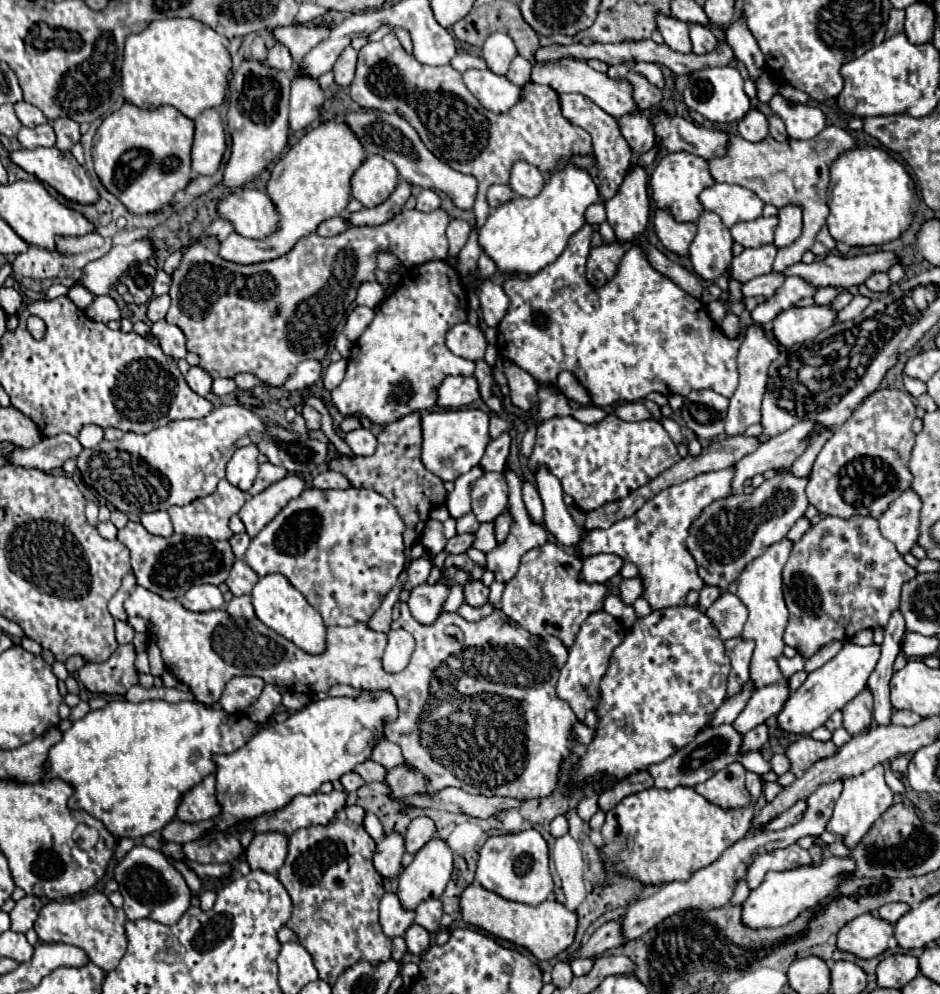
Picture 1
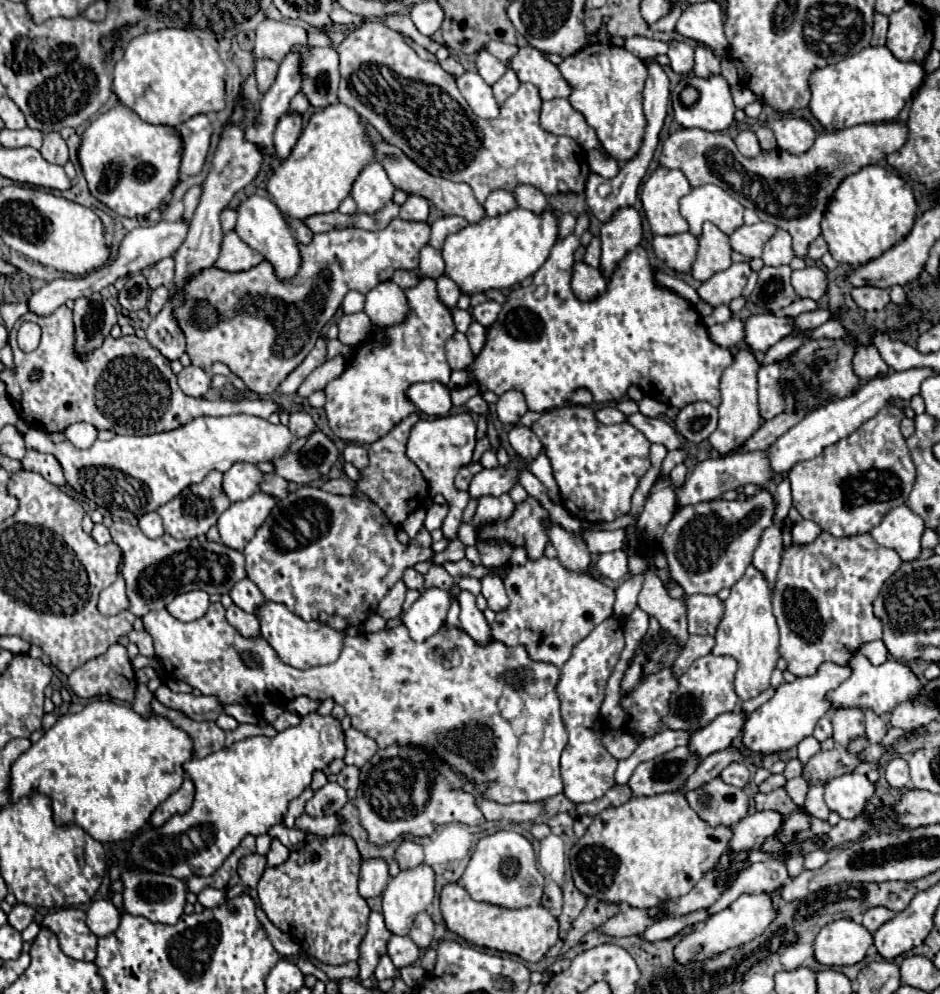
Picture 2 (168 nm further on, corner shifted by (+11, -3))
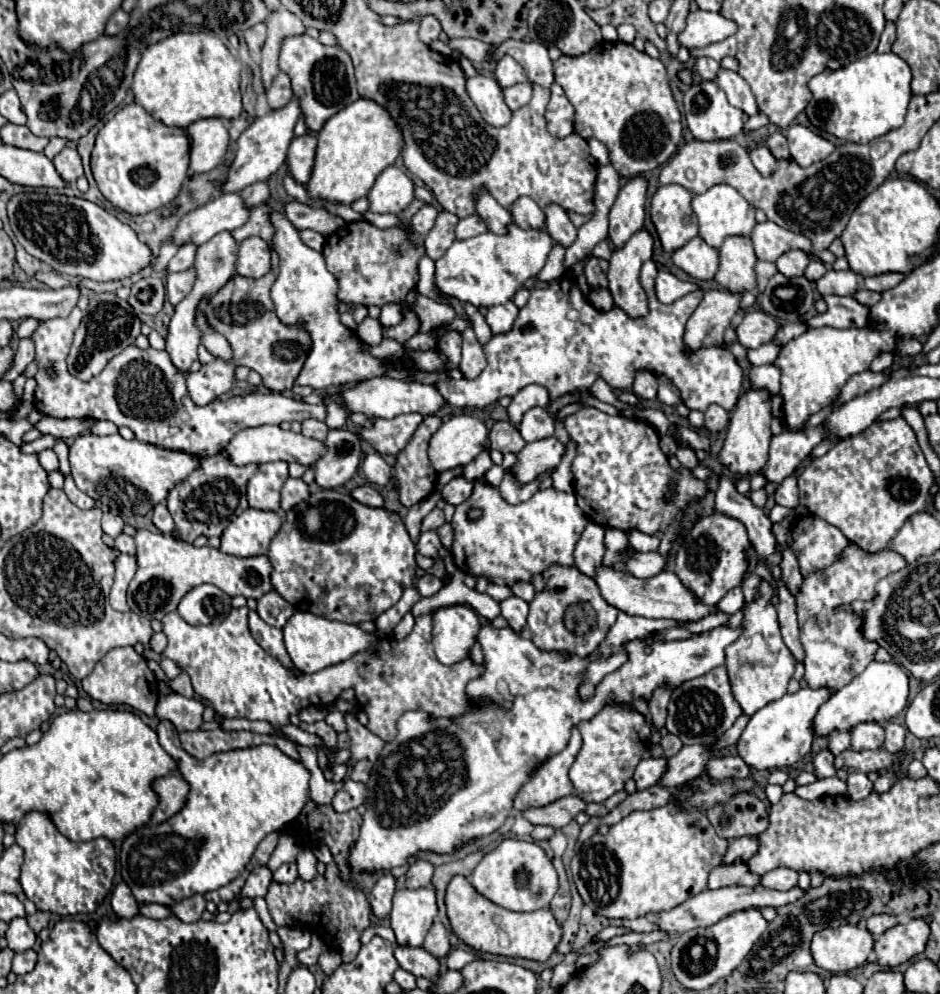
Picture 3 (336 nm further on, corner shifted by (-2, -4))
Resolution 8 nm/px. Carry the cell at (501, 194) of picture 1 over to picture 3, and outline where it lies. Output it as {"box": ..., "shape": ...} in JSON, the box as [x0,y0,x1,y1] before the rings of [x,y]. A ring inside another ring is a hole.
{"box":[509,196,545,228],"shape":[[[521,196],[513,202],[513,206],[509,208],[513,214],[513,222],[521,228],[543,228],[545,226],[545,214],[543,210],[537,206],[537,202],[533,202],[527,196]]]}

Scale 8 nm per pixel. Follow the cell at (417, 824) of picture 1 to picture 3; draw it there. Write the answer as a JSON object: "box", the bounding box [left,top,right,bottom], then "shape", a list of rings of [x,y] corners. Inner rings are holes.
{"box":[405,860,435,888],"shape":[[[415,860],[415,862],[409,866],[405,886],[407,886],[407,888],[429,886],[429,884],[431,884],[431,878],[433,878],[433,870],[435,870],[435,866],[433,866],[431,862],[427,862],[427,860]]]}

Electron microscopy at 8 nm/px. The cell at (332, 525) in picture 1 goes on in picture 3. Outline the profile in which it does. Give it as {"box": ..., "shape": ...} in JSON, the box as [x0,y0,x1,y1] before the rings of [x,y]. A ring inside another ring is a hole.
{"box":[267,490,417,624],"shape":[[[319,490],[305,502],[293,506],[267,550],[267,558],[273,566],[271,584],[281,598],[285,598],[295,610],[305,610],[323,618],[327,616],[329,620],[345,624],[375,620],[379,614],[395,606],[403,590],[413,586],[417,572],[415,554],[415,542],[409,538],[399,514],[387,508],[365,506],[343,490]]]}

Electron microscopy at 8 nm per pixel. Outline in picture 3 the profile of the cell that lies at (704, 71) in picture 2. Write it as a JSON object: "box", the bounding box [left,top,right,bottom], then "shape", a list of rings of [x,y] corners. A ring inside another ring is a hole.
{"box":[713,68,759,116],"shape":[[[719,68],[717,72],[717,78],[713,80],[717,86],[721,86],[729,98],[729,102],[737,108],[741,108],[747,116],[753,116],[759,112],[757,108],[757,102],[755,102],[755,96],[749,88],[749,84],[737,74],[737,72],[731,72],[731,70],[725,70],[725,68]]]}

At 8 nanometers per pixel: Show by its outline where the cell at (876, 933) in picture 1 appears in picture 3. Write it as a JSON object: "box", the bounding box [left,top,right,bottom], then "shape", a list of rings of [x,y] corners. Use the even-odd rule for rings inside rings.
{"box":[811,924,873,972],"shape":[[[845,924],[817,932],[813,936],[811,954],[817,966],[829,972],[847,972],[867,962],[873,944],[873,936],[867,928]]]}

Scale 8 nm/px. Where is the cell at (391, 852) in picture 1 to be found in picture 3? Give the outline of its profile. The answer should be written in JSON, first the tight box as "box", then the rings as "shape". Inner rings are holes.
{"box":[369,874,395,918],"shape":[[[391,874],[379,876],[379,880],[375,882],[371,896],[369,896],[369,904],[373,908],[373,914],[377,914],[379,918],[389,914],[393,892],[395,892],[395,878]]]}

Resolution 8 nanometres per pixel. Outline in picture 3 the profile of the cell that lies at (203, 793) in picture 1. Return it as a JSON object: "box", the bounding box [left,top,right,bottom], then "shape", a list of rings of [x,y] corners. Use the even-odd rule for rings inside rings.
{"box":[151,774,189,824],"shape":[[[171,774],[167,778],[159,778],[153,782],[153,790],[159,794],[159,806],[155,808],[151,822],[161,824],[173,818],[187,802],[189,782],[181,774]]]}

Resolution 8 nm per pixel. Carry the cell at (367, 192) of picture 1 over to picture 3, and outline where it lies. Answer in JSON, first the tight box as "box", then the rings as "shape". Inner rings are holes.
{"box":[369,166,413,214],"shape":[[[387,166],[369,190],[369,210],[379,214],[399,214],[405,210],[413,196],[411,178],[397,166]]]}

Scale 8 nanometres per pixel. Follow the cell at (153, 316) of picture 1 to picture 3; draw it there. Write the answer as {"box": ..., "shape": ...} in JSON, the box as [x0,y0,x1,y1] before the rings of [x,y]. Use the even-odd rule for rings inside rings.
{"box":[167,270,195,306],"shape":[[[185,270],[185,272],[177,272],[177,274],[169,274],[167,276],[167,298],[169,302],[175,306],[179,304],[193,288],[195,282],[195,272],[193,270]]]}

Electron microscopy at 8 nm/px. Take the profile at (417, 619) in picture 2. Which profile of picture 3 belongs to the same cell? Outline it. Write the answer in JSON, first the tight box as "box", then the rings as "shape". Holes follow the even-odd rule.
{"box":[433,604,481,664],"shape":[[[465,604],[437,608],[433,612],[433,648],[443,664],[453,664],[469,656],[481,628],[477,614]]]}

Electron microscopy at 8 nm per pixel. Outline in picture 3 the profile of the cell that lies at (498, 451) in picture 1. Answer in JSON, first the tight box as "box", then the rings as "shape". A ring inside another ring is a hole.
{"box":[441,476,473,506],"shape":[[[463,476],[453,478],[453,480],[451,480],[449,484],[445,484],[443,490],[441,490],[445,502],[449,502],[449,504],[453,504],[453,506],[465,502],[465,498],[469,498],[471,492],[473,492],[473,480],[463,478]]]}

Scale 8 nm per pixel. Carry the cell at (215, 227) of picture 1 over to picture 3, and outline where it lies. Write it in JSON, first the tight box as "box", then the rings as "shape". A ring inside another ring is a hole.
{"box":[239,182,269,210],"shape":[[[265,182],[251,184],[251,186],[247,186],[245,190],[241,190],[239,194],[241,194],[241,198],[243,198],[243,202],[245,202],[245,206],[247,206],[249,210],[259,208],[259,206],[267,204],[267,200],[269,200],[269,188],[267,188]]]}

